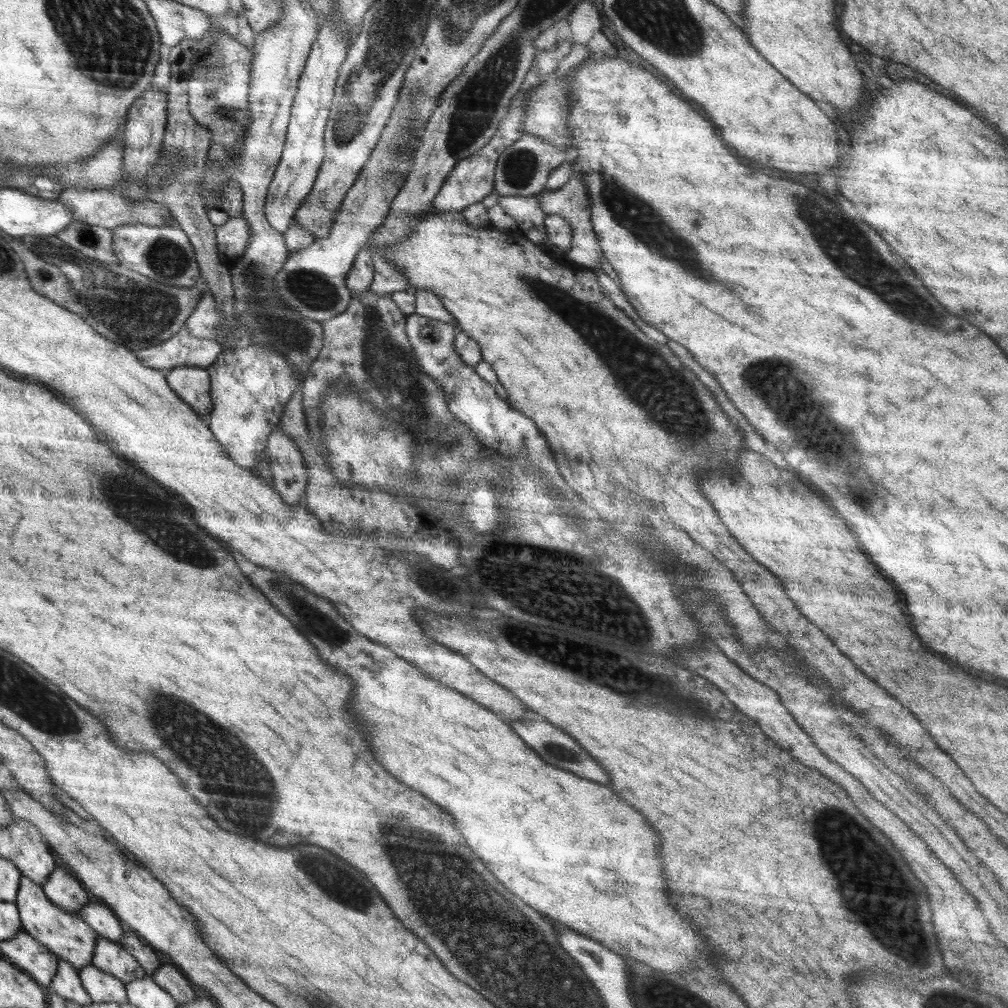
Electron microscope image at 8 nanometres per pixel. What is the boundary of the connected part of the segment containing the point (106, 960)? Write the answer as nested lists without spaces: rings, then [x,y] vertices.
[[[99,936],[98,944],[95,945],[95,956],[91,964],[115,975],[125,984],[146,976],[138,960],[132,954],[128,954],[120,942],[112,942],[102,936]]]

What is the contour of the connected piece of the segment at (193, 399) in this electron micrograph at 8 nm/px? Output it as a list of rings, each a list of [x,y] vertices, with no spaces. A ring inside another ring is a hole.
[[[176,367],[165,372],[168,386],[191,407],[198,418],[207,419],[212,412],[211,378],[204,367]]]

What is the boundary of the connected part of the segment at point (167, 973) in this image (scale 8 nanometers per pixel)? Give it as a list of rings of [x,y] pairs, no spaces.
[[[162,959],[160,968],[152,972],[155,981],[177,1000],[177,1004],[188,1004],[198,990],[189,982],[183,973],[171,962]]]

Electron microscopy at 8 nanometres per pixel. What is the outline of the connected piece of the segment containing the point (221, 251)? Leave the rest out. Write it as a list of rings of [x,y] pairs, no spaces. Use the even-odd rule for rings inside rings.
[[[244,216],[229,218],[224,224],[216,226],[215,236],[219,258],[225,266],[230,266],[248,247],[250,226]]]

